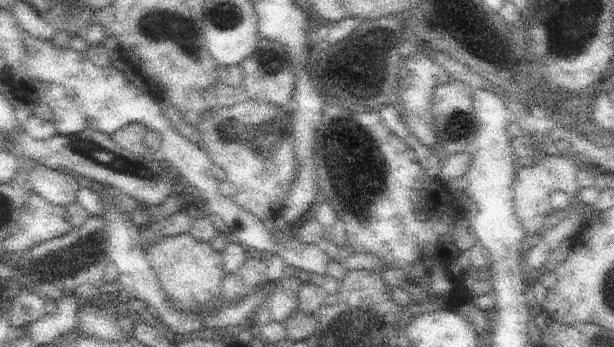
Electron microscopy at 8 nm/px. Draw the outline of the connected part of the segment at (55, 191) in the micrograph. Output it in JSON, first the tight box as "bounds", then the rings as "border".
{"bounds":[27,164,81,208],"border":[[[33,164],[27,174],[33,194],[43,196],[47,202],[55,206],[67,208],[69,204],[75,202],[77,190],[81,190],[75,174],[63,174],[61,170],[53,170],[43,164]]]}

